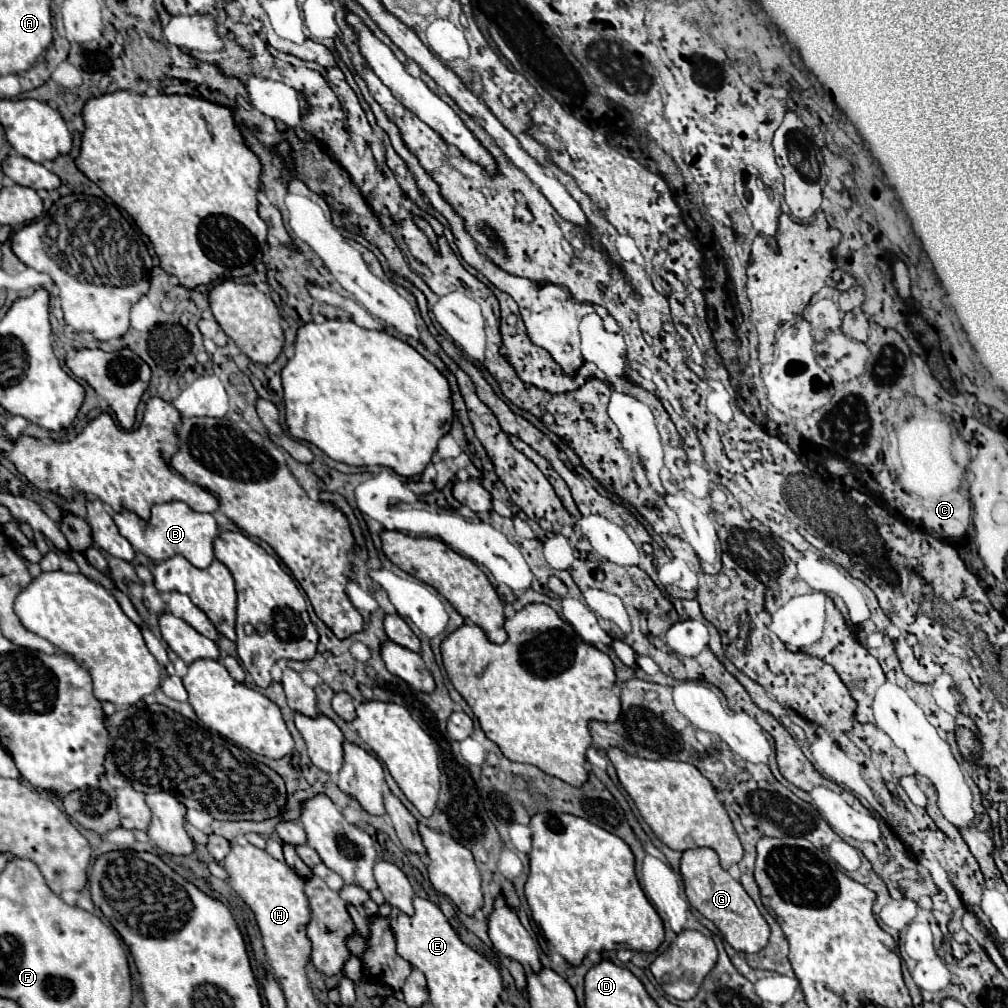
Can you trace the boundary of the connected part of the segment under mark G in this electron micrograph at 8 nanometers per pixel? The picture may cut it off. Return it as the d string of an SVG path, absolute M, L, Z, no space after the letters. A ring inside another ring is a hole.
M686 849L680 859L680 875L690 905L698 909L706 919L710 919L736 951L758 953L766 947L770 937L768 923L744 891L744 887L720 867L714 849Z

